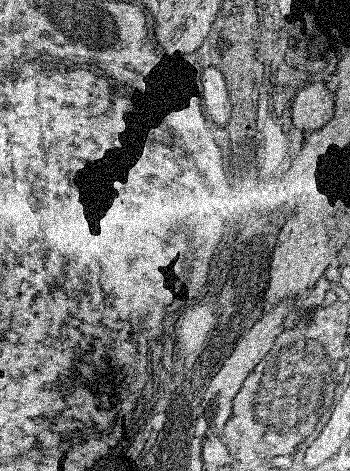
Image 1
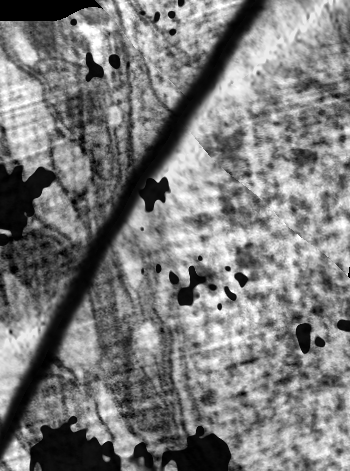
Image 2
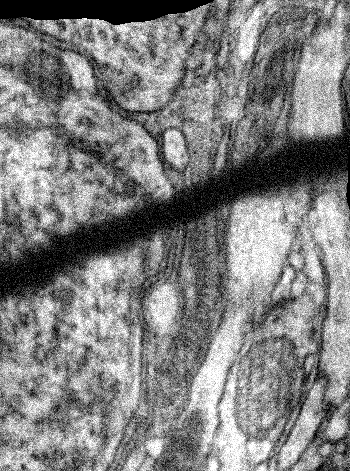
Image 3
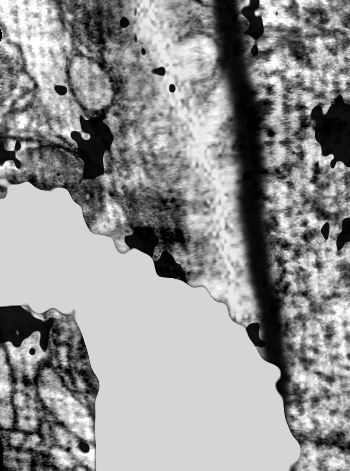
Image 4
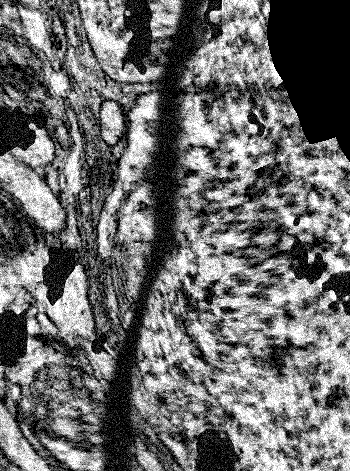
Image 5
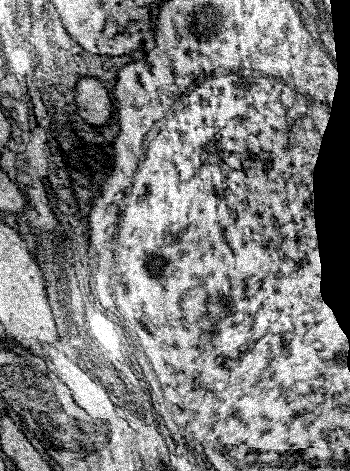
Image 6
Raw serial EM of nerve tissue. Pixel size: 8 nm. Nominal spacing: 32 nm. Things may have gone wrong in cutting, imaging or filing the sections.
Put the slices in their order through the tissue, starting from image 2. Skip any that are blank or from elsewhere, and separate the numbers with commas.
2, 4, 6, 5, 3, 1

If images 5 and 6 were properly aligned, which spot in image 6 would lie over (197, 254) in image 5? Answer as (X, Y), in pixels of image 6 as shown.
(232, 247)

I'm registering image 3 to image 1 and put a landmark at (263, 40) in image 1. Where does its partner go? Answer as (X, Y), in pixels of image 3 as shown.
(225, 101)

